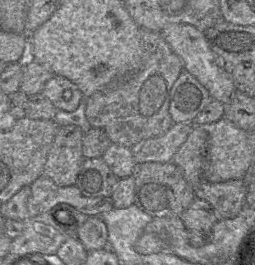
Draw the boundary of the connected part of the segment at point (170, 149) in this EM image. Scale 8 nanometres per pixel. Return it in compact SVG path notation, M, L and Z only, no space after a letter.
M173 122L173 125L164 135L136 143L130 148L135 162L172 162L175 153L186 141L193 128L194 124L192 122Z

